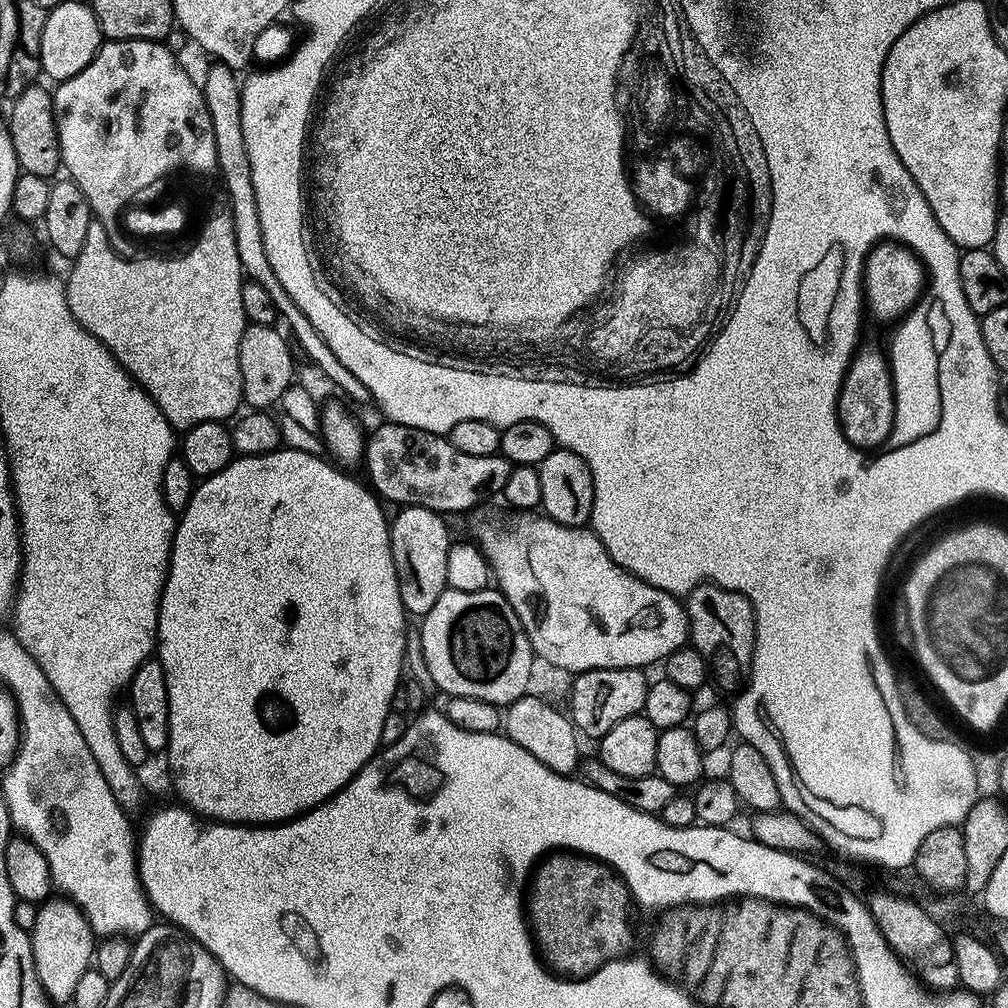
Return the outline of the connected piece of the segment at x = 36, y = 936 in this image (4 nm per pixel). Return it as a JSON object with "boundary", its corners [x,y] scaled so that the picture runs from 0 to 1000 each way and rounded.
{"boundary":[[[49,891],[39,898],[39,903],[38,915],[34,915],[34,923],[30,926],[36,965],[48,991],[57,997],[66,997],[73,986],[73,978],[77,978],[77,970],[89,963],[93,952],[93,928],[78,899],[67,891]]]}

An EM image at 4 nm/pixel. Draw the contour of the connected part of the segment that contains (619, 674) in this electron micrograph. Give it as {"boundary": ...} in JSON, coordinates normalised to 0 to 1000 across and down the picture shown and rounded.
{"boundary":[[[590,663],[574,668],[566,676],[567,717],[580,731],[583,729],[594,732],[609,720],[613,720],[617,712],[636,709],[645,678],[644,672],[641,673],[639,670],[634,663]]]}

